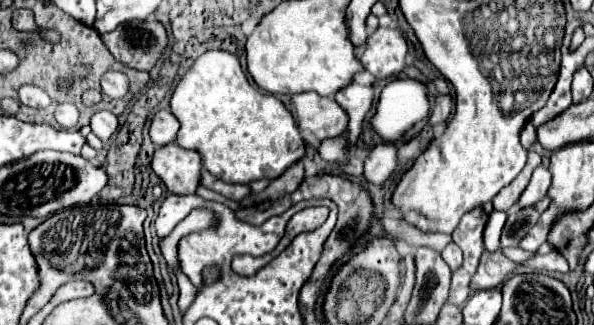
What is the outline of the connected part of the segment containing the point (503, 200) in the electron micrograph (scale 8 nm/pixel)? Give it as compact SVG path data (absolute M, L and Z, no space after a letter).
M529 150L529 160L527 160L525 168L521 170L521 174L493 198L493 210L509 210L509 206L513 206L519 200L521 192L527 188L529 178L539 164L541 164L541 156L533 150Z

